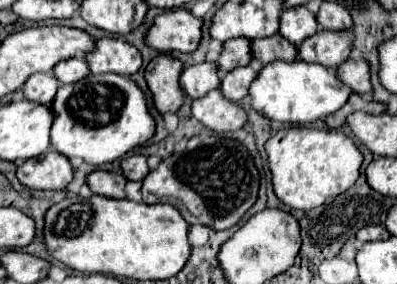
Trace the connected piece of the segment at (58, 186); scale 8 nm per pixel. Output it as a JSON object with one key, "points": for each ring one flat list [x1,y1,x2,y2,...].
{"points":[[55,148,29,158,17,170,21,184,37,190,63,190,73,180,73,174,75,170,67,156,61,156]]}

